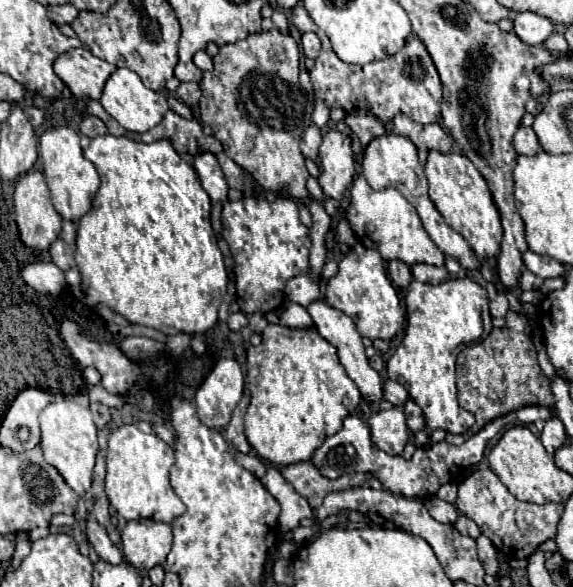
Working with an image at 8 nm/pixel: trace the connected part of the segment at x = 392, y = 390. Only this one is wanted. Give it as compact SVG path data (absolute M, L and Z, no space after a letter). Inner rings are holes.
M387 381L387 383L385 383L385 399L391 401L393 405L403 405L403 401L405 401L407 397L405 397L405 393L403 393L401 389L397 389L395 381ZM395 401L399 401L399 403L395 403Z

